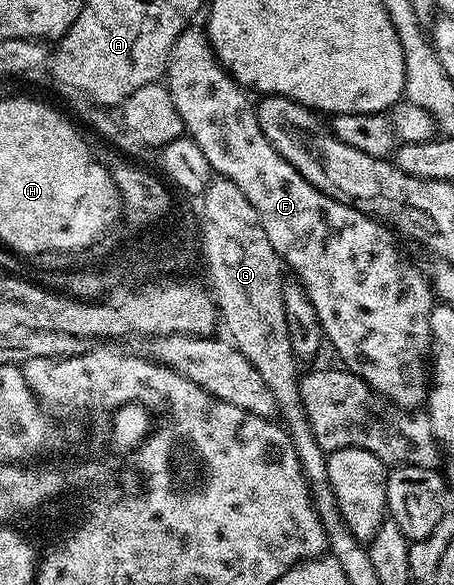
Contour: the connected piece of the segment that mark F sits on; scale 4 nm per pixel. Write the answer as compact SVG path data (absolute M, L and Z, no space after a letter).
M188 27L176 39L176 43L170 52L170 58L166 64L166 72L164 74L164 84L172 95L172 103L176 103L176 111L180 111L180 119L182 120L182 128L189 137L200 147L200 151L204 151L204 159L208 159L211 170L219 177L226 177L232 183L236 183L236 187L240 187L240 191L244 191L244 195L248 199L248 203L252 203L252 207L256 207L256 215L260 215L260 223L264 227L264 235L268 235L268 243L272 243L272 247L278 252L282 258L285 268L290 269L300 282L302 290L308 295L308 299L312 303L312 307L316 307L316 315L322 324L322 332L325 340L334 344L334 349L338 352L338 357L343 366L355 373L369 389L373 389L383 401L391 406L407 411L418 411L427 404L428 401L428 358L430 357L430 316L436 304L434 296L434 288L430 285L430 278L425 272L422 273L410 261L402 258L402 253L398 250L398 245L394 242L390 235L391 230L387 228L383 222L373 218L369 213L362 213L352 205L345 205L336 199L332 199L328 195L321 193L316 187L312 187L312 183L308 183L308 179L304 179L296 171L296 167L292 167L292 163L288 163L279 153L272 147L272 143L268 143L266 136L260 131L260 123L256 112L255 102L250 102L251 94L247 92L243 86L239 85L238 80L219 61L215 55L213 47L210 45L210 38L206 36L201 28Z

